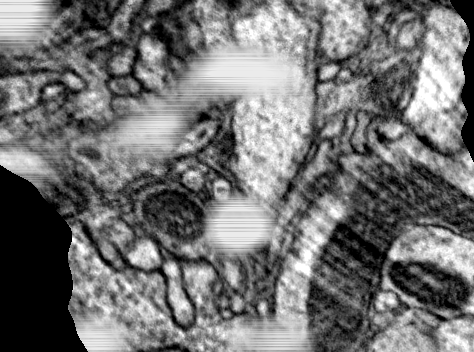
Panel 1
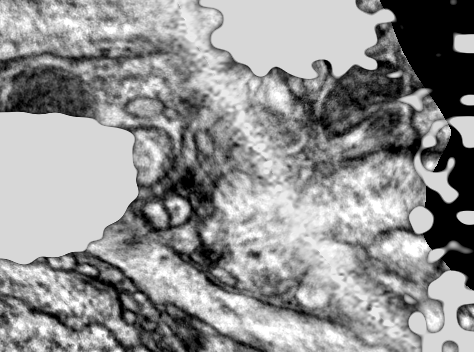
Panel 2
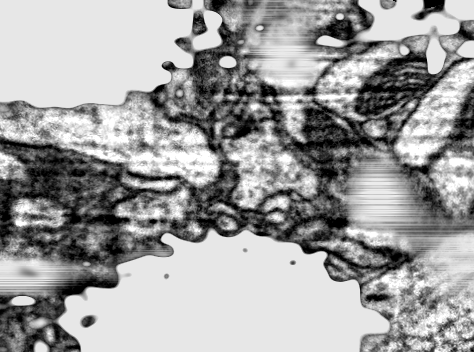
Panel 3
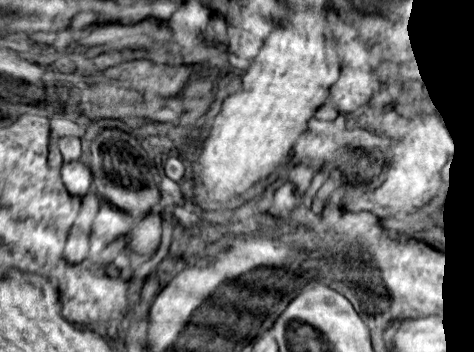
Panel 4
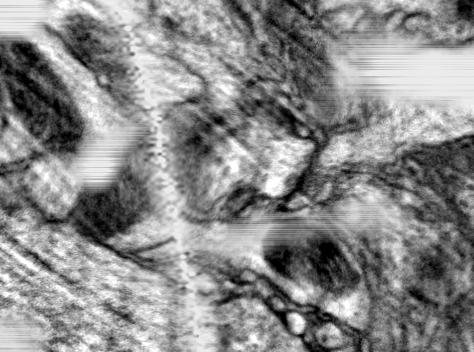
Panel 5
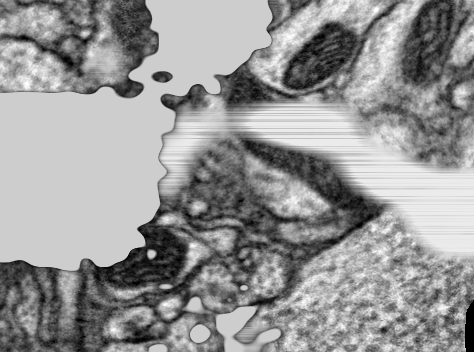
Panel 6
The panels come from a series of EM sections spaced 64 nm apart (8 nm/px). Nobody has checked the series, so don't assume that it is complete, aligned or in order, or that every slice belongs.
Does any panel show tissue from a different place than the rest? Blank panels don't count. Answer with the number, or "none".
none

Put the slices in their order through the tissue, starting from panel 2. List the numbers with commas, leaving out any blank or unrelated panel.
2, 5, 3, 6, 4, 1

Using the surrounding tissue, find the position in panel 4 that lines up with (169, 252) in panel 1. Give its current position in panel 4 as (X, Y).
(98, 189)

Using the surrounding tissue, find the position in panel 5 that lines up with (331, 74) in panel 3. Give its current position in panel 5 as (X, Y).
(181, 66)

